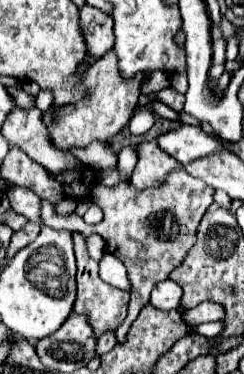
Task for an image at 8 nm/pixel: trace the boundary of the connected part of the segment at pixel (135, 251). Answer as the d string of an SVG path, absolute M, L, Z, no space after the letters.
M183 167L173 169L159 187L141 191L129 181L123 181L117 187L105 187L101 183L95 185L91 199L103 209L103 221L95 225L95 233L105 239L107 253L123 261L131 281L129 313L115 331L117 343L125 341L131 323L137 319L143 305L149 303L151 289L169 277L171 269L183 261L187 249L195 243L195 229L207 207L213 203L213 193L215 189L187 175Z

